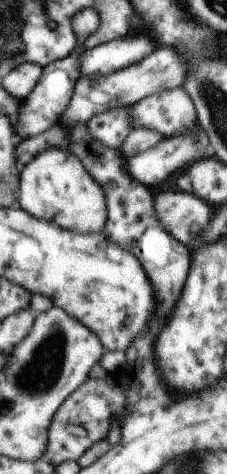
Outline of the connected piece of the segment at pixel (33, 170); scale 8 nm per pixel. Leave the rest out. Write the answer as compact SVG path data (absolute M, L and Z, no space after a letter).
M51 149L36 156L20 172L18 201L21 209L35 218L75 232L95 234L107 222L106 194L86 169L82 159L67 149Z

